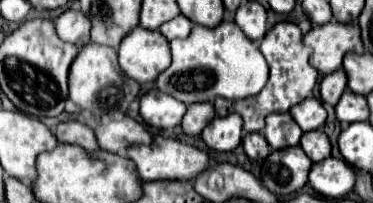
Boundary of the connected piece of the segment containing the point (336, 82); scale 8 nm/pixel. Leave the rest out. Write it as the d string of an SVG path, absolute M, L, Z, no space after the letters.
M336 69L336 73L326 75L320 83L322 101L326 101L330 105L336 105L344 91L346 91L346 73L344 73L344 69Z

